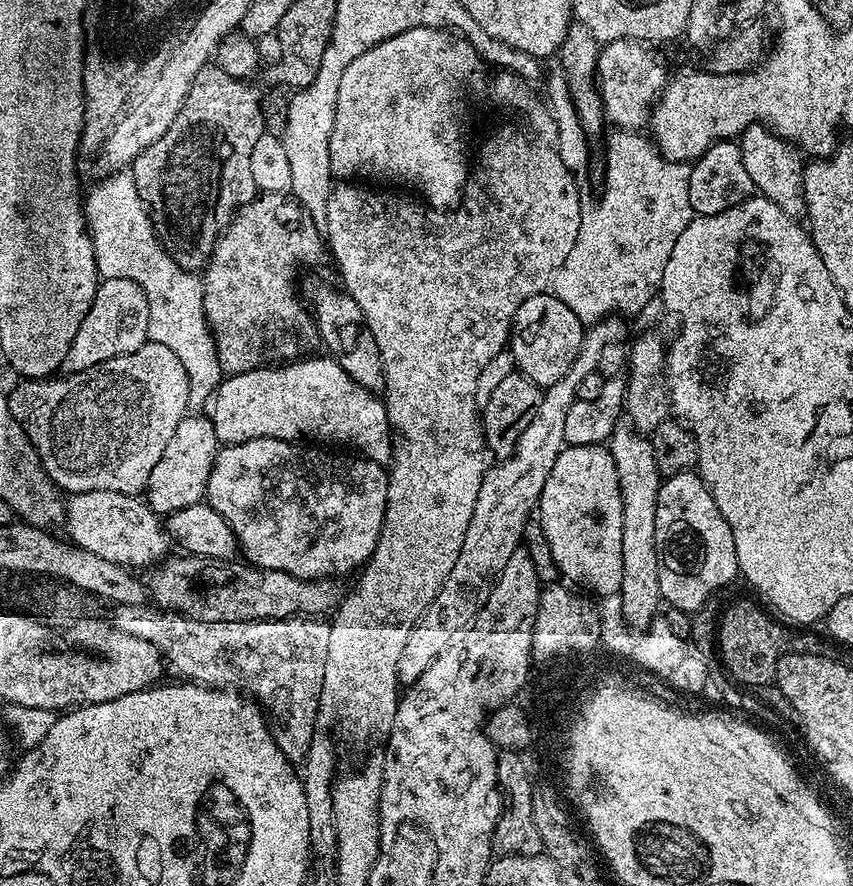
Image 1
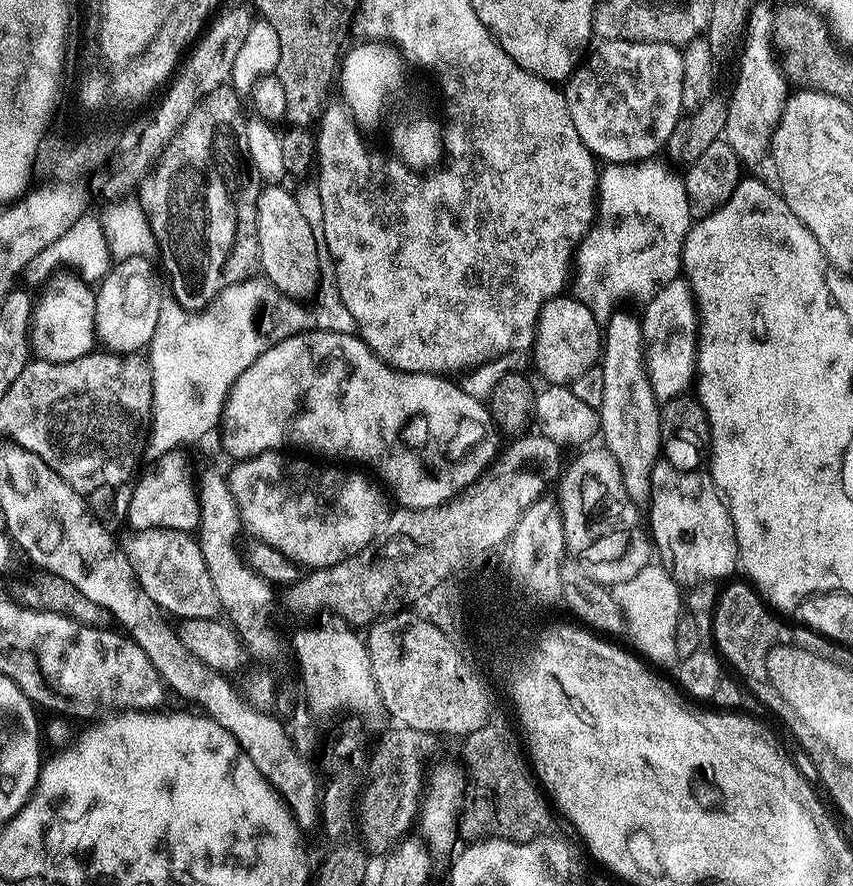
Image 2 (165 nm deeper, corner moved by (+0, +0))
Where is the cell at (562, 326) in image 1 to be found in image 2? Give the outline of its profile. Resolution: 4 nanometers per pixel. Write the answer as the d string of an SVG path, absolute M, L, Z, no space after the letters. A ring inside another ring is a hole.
M557 297L549 300L540 311L536 323L536 338L532 342L530 357L536 368L552 386L572 386L592 367L597 367L602 356L602 324L590 314L590 310L581 300Z

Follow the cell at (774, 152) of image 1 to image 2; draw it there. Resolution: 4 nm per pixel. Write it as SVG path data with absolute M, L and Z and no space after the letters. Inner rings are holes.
M756 20L747 25L743 37L744 53L740 56L740 73L736 76L736 85L732 88L732 97L726 100L724 114L723 143L732 147L741 165L765 163L770 150L772 130L780 120L780 111L786 99L784 77L778 57L774 51L774 40L770 28Z

